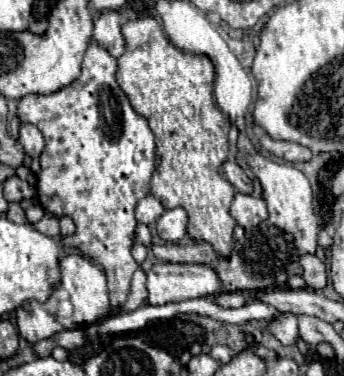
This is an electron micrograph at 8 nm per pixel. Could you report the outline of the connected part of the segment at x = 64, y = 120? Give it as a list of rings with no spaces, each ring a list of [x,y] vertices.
[[[90,40],[82,62],[82,74],[70,86],[48,96],[36,96],[36,94],[24,96],[18,102],[16,110],[20,122],[34,124],[46,140],[44,152],[40,156],[42,170],[36,182],[38,202],[48,214],[56,218],[70,216],[74,220],[76,234],[64,238],[64,246],[78,248],[84,256],[88,256],[90,260],[98,262],[104,268],[112,308],[124,304],[130,294],[130,280],[138,268],[136,260],[130,254],[136,228],[134,208],[140,198],[150,194],[150,178],[156,168],[154,134],[148,128],[148,122],[134,112],[126,94],[118,86],[116,70],[118,70],[116,58],[110,56],[106,48]]]

